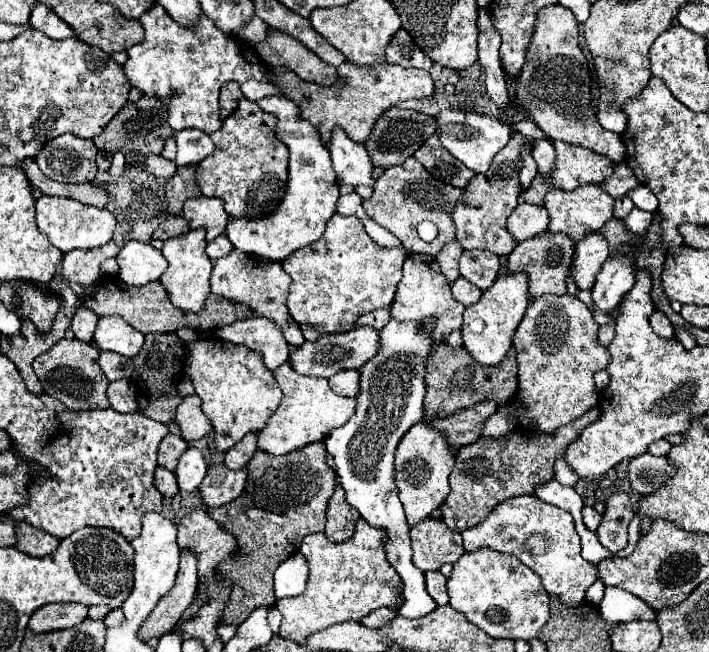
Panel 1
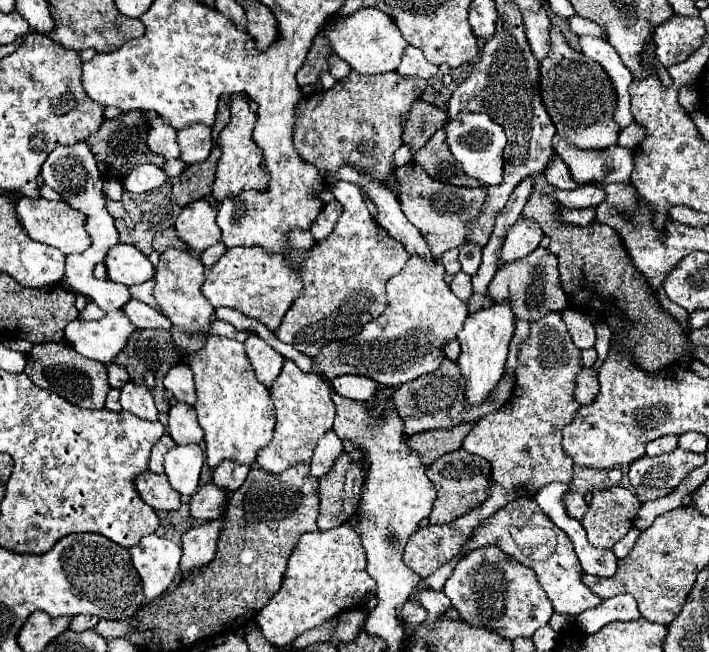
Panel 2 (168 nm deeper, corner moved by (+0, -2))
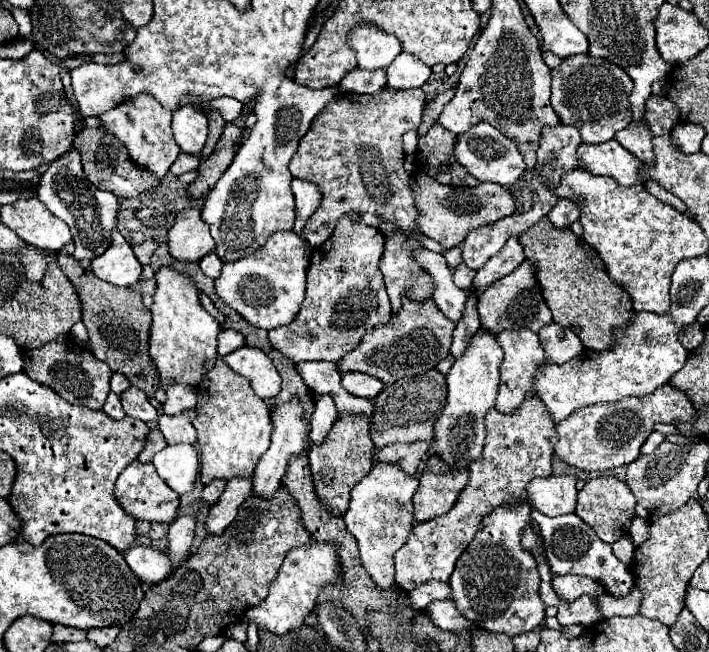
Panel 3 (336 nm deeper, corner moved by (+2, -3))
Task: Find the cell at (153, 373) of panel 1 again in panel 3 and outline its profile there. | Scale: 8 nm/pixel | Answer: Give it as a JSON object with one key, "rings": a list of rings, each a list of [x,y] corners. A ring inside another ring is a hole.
{"rings":[[[60,253],[58,265],[68,277],[68,281],[74,285],[80,301],[82,301],[82,321],[90,335],[90,347],[92,353],[104,361],[112,371],[118,371],[128,377],[128,381],[136,387],[140,387],[148,397],[154,397],[158,391],[160,375],[152,363],[152,357],[148,353],[150,347],[150,329],[152,329],[152,315],[144,309],[142,297],[134,289],[122,289],[116,285],[110,285],[102,279],[98,279],[92,271],[84,269],[72,255]],[[144,373],[146,379],[140,381],[138,375]]]}

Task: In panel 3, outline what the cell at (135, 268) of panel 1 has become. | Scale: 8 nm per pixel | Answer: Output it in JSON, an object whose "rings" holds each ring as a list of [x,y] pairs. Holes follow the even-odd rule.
{"rings":[[[117,228],[112,231],[110,247],[104,255],[92,261],[90,269],[94,271],[94,275],[116,287],[132,287],[142,273],[140,261],[134,257],[128,241],[118,233]]]}

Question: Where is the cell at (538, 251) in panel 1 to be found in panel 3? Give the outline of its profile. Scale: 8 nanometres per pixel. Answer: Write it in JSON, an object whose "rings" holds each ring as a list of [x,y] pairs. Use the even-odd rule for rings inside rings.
{"rings":[[[524,261],[510,275],[494,281],[484,293],[480,293],[478,315],[480,315],[482,327],[494,335],[504,329],[530,329],[538,333],[540,327],[552,323],[552,313],[544,303],[540,283],[536,279],[536,263]]]}

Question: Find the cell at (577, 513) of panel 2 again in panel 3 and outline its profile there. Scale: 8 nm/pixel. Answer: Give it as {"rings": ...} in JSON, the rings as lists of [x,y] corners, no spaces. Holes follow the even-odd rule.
{"rings":[[[546,477],[532,479],[528,483],[528,501],[532,507],[542,511],[544,515],[556,517],[574,513],[576,507],[576,477]]]}

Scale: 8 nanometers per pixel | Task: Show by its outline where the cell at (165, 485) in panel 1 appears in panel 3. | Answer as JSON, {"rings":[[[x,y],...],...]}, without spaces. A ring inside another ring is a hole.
{"rings":[[[138,459],[130,463],[116,479],[116,489],[114,495],[118,503],[124,507],[128,515],[134,515],[140,521],[158,521],[158,523],[172,523],[176,519],[176,509],[178,509],[178,495],[158,477],[156,469],[152,463],[140,463]]]}

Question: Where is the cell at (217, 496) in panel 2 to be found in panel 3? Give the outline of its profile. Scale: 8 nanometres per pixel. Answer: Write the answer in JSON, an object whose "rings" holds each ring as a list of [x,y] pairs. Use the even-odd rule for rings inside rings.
{"rings":[[[186,517],[186,519],[176,519],[170,525],[168,531],[168,555],[174,563],[174,567],[178,567],[178,563],[184,563],[184,559],[190,555],[190,547],[194,541],[194,529],[196,529],[196,519],[194,517]]]}

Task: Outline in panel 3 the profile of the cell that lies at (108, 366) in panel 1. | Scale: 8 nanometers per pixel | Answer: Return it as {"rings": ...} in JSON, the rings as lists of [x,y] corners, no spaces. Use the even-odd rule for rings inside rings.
{"rings":[[[112,373],[112,379],[110,379],[110,387],[112,387],[112,391],[116,393],[116,395],[120,395],[122,391],[126,391],[128,389],[128,379],[124,377],[124,375],[120,375],[120,373]]]}

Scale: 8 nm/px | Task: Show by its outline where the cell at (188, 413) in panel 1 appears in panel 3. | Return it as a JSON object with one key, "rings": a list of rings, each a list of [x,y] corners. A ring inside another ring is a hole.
{"rings":[[[182,411],[178,415],[160,415],[158,429],[170,445],[176,443],[196,443],[196,429],[192,427],[194,411]]]}

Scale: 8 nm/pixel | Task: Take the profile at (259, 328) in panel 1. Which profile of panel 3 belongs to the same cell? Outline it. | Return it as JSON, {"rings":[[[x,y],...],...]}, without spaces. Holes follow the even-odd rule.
{"rings":[[[244,345],[232,351],[230,355],[226,355],[226,363],[238,375],[244,375],[250,379],[252,389],[258,397],[272,399],[280,393],[280,375],[264,351]]]}

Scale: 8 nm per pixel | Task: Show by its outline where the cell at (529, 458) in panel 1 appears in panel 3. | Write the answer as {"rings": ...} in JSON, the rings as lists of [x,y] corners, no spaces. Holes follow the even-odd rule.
{"rings":[[[430,457],[420,475],[420,487],[414,495],[416,521],[430,521],[454,507],[470,479],[468,469],[450,467],[440,457]]]}

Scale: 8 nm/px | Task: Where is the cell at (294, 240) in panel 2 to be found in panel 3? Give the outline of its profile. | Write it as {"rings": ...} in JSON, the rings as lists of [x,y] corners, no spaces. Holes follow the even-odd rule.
{"rings":[[[276,231],[260,249],[244,259],[226,261],[220,275],[214,279],[216,297],[238,311],[250,325],[262,329],[276,329],[290,323],[304,301],[308,269],[308,245],[302,235],[294,231]]]}

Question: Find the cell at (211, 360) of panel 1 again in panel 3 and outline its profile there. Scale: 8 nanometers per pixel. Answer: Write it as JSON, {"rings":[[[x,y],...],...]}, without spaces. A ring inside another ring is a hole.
{"rings":[[[222,355],[196,387],[198,405],[194,427],[200,447],[200,481],[208,485],[212,479],[252,477],[256,463],[270,447],[272,423],[268,405],[252,391],[242,375],[234,373]]]}

